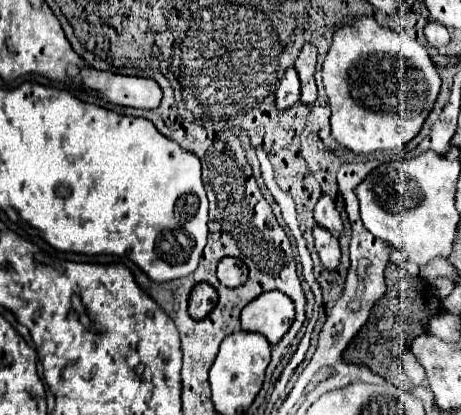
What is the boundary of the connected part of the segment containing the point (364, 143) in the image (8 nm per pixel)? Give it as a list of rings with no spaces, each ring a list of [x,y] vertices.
[[[359,17],[353,25],[345,25],[333,35],[333,43],[323,61],[323,85],[331,105],[333,137],[343,147],[367,155],[381,149],[403,147],[419,133],[433,109],[441,79],[423,45],[399,31],[381,27],[373,17]]]

